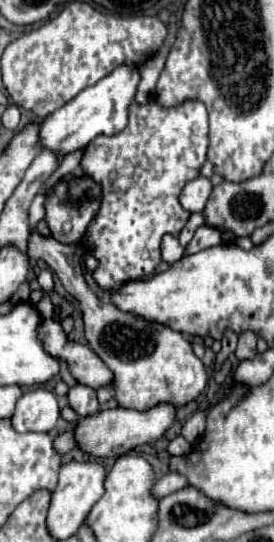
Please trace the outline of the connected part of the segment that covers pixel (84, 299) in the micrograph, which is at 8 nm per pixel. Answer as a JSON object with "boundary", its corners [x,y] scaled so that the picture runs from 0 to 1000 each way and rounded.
{"boundary":[[[142,428],[106,435],[106,476],[157,480],[215,509],[237,535],[288,557],[310,594],[310,624],[325,642],[412,686],[405,720],[442,753],[544,756],[580,742],[675,749],[712,738],[755,712],[755,686],[741,668],[704,653],[697,635],[639,609],[588,598],[536,594],[493,579],[427,572],[405,557],[361,554],[303,513],[303,476],[318,472],[310,450],[223,450],[193,435],[157,439]]]}

